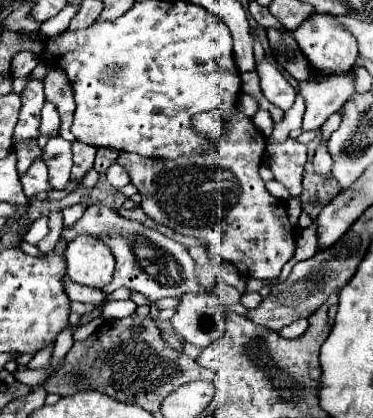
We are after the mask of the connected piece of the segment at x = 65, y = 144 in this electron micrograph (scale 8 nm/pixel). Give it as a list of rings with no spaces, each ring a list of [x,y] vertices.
[[[54,136],[48,140],[44,146],[44,162],[50,172],[50,186],[54,190],[66,188],[66,182],[70,178],[70,168],[72,168],[72,152],[70,152],[70,142]]]

